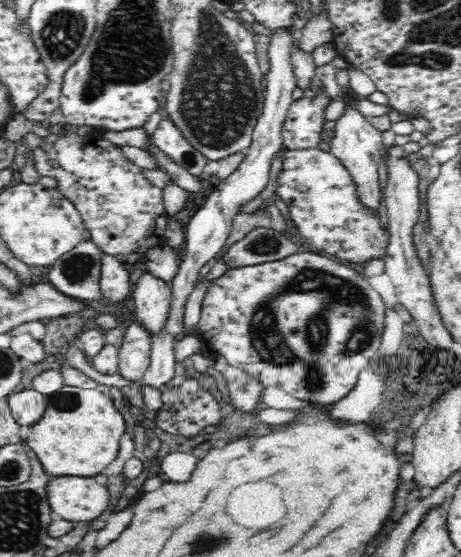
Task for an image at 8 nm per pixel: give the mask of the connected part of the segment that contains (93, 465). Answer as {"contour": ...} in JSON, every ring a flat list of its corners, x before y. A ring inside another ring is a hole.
{"contour":[[64,384,57,392,44,396,46,409,42,417,34,422,28,430,27,444,36,452,44,471,48,475,58,476,84,476,93,477,106,469,114,459,119,450,120,437,125,432,124,414,114,406,114,397,108,397,106,393,97,388,76,387]]}

